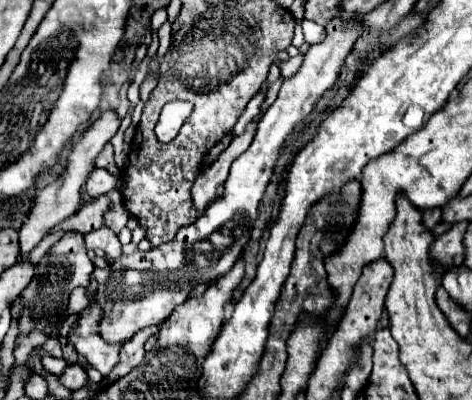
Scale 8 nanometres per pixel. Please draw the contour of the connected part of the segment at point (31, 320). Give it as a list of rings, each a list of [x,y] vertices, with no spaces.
[[[65,233],[51,249],[49,253],[45,253],[41,257],[41,261],[35,265],[37,273],[31,281],[31,285],[27,285],[23,289],[23,293],[19,293],[19,301],[23,305],[21,313],[19,313],[19,335],[29,335],[31,329],[35,327],[35,321],[45,321],[45,323],[59,323],[61,319],[65,319],[65,311],[69,305],[69,295],[75,287],[89,287],[91,283],[91,273],[93,273],[93,263],[87,257],[85,251],[85,239],[81,233]]]

